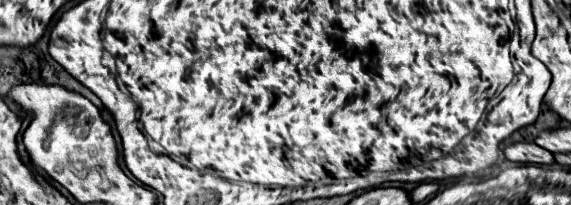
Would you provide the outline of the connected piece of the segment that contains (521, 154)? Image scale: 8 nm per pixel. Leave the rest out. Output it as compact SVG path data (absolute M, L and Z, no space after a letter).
M516 142L504 150L506 158L518 164L554 164L554 156L534 142Z

